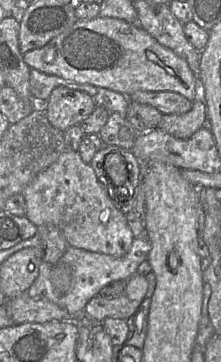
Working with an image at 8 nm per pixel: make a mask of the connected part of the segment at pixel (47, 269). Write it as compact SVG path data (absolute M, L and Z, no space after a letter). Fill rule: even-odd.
M147 236L134 238L131 249L123 257L114 257L69 246L60 261L69 265L72 270L70 291L65 295L60 295L55 292L51 282L51 270L53 265L42 262L39 276L29 288L27 294L33 299L45 298L58 304L67 311L71 317L70 321L76 322L79 316L84 314L84 309L88 302L97 296L102 288L115 281L127 281L131 276L137 273L139 265L148 259L151 247L151 242Z

